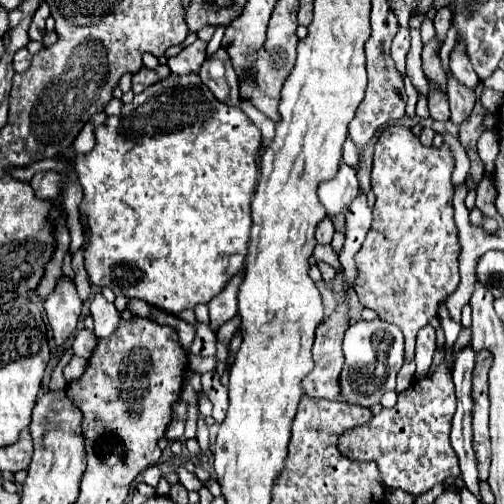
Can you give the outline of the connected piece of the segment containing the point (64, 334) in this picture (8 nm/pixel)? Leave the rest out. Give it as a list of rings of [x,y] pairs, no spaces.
[[[63,276],[55,292],[45,298],[43,306],[53,328],[53,340],[57,346],[61,346],[75,332],[79,322],[79,296],[75,284]]]

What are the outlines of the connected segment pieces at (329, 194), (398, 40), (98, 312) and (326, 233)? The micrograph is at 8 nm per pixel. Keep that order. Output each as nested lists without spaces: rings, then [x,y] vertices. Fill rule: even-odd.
[[[341,162],[337,176],[319,186],[319,200],[327,208],[327,214],[335,216],[341,212],[341,208],[347,208],[357,196],[357,186],[359,182],[355,170]]]
[[[399,26],[399,32],[397,36],[393,38],[393,44],[391,44],[391,56],[395,60],[395,66],[401,74],[405,74],[405,56],[409,52],[409,30]]]
[[[97,294],[91,302],[91,316],[95,320],[97,338],[109,338],[121,322],[121,314],[117,312],[117,308],[111,302],[107,302],[101,294]]]
[[[325,218],[321,224],[317,224],[317,228],[315,228],[315,238],[317,238],[319,244],[331,244],[333,232],[335,232],[335,228],[333,228],[331,220]]]

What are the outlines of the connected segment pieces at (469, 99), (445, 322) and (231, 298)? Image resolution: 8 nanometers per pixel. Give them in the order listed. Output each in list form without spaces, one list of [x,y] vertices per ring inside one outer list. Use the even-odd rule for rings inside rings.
[[[447,74],[447,96],[451,106],[451,120],[455,124],[461,124],[469,118],[473,104],[475,104],[475,92],[469,88],[463,88],[459,80],[453,74]]]
[[[445,300],[441,302],[441,308],[437,310],[437,318],[439,318],[439,324],[441,324],[443,332],[445,332],[445,340],[447,340],[447,348],[451,348],[451,346],[455,344],[457,336],[459,336],[459,330],[461,330],[461,324],[459,324],[459,322],[455,322],[455,320],[451,318],[451,314],[449,314],[449,310],[447,310],[447,306],[445,306]]]
[[[239,272],[229,286],[223,288],[221,296],[215,296],[207,306],[209,306],[209,316],[211,316],[211,328],[217,330],[223,322],[231,320],[237,314],[237,292],[239,284],[243,280],[245,272]]]

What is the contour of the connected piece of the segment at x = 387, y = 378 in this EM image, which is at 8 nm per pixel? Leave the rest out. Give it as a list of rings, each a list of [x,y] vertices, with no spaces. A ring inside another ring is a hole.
[[[383,320],[355,322],[345,332],[343,354],[345,354],[345,364],[341,370],[343,400],[371,408],[381,400],[381,396],[387,390],[395,390],[395,378],[403,366],[405,356],[403,332],[397,326],[387,324]]]

